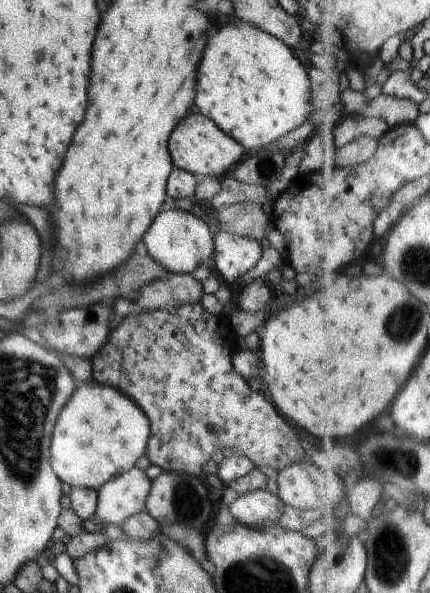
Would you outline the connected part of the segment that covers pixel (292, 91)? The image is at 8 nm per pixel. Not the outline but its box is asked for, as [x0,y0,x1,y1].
[196,24,315,150]

